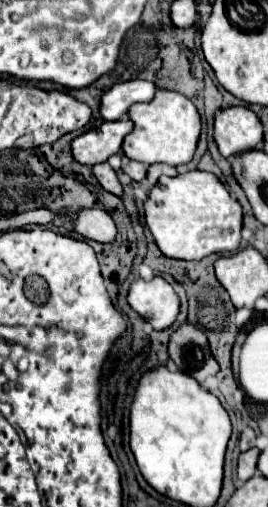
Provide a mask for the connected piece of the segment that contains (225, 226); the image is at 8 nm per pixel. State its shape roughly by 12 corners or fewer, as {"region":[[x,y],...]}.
{"region":[[210,172],[162,176],[146,226],[168,258],[240,246],[242,206]]}

